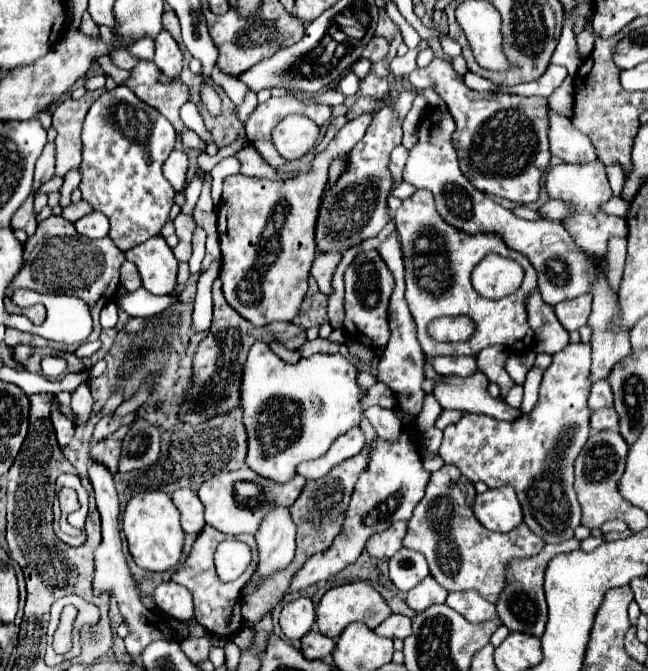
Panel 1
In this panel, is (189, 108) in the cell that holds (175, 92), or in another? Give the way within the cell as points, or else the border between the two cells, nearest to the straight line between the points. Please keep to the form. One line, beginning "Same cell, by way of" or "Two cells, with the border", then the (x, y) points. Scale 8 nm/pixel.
Two cells, with the border (188, 101), (180, 109), (180, 118), (182, 118), (182, 121), (189, 130), (196, 132), (207, 143)

